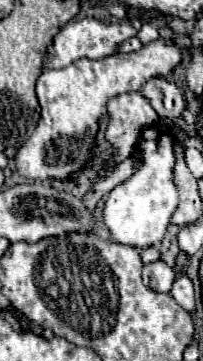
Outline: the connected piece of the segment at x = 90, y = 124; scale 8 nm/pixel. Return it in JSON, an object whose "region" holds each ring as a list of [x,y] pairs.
{"region":[[[158,39],[134,53],[116,53],[98,61],[80,59],[64,69],[50,69],[38,77],[36,95],[42,107],[40,121],[30,139],[18,149],[16,169],[28,179],[66,179],[84,167],[90,157],[92,137],[98,131],[98,119],[106,115],[106,101],[120,93],[138,91],[150,77],[168,75],[184,61],[182,47]]]}

